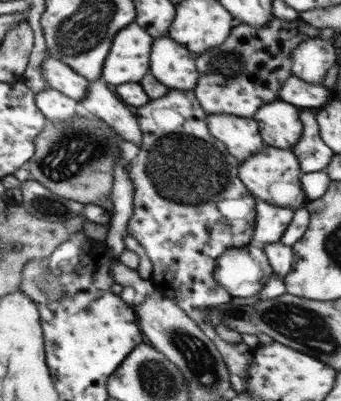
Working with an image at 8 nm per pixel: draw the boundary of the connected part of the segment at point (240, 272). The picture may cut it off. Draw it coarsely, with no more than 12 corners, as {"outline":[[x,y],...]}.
{"outline":[[248,243],[215,259],[213,278],[231,298],[260,292],[271,271]]}

